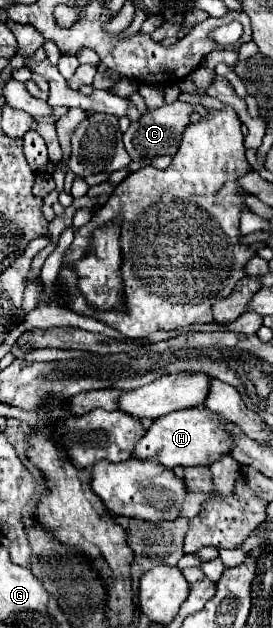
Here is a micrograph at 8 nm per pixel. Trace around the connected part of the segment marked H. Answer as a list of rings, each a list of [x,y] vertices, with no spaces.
[[[192,407],[158,417],[152,423],[152,427],[142,435],[142,439],[134,445],[132,457],[140,461],[154,461],[166,469],[176,469],[176,467],[210,465],[210,461],[216,461],[228,451],[230,451],[230,435],[222,427],[222,417],[212,413],[210,409]]]

